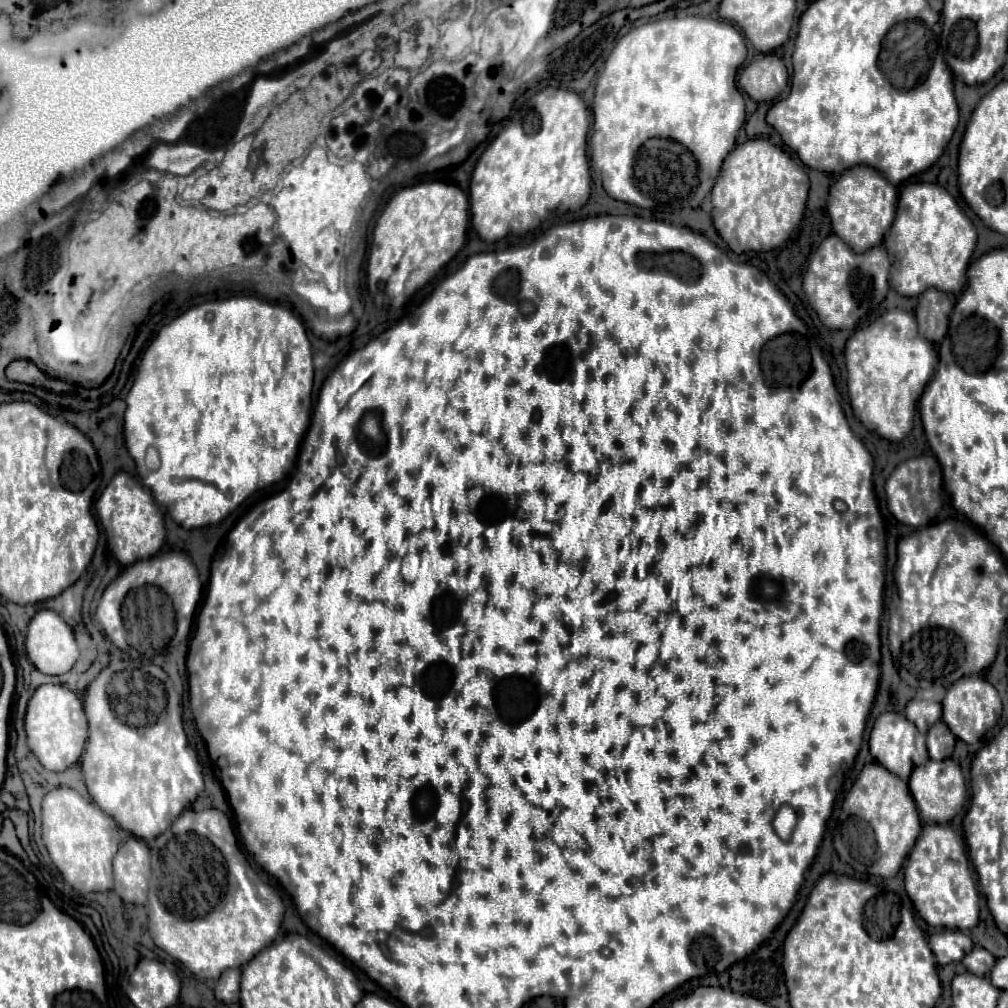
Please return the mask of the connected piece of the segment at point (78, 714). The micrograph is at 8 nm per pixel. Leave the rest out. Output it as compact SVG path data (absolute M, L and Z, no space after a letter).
M40 685L28 701L26 735L30 751L48 771L64 771L80 759L88 737L88 723L82 701L64 685Z

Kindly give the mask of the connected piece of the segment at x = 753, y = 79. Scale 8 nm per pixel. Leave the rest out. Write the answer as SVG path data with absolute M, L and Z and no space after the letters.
M774 53L758 55L748 67L742 69L738 75L738 85L754 99L754 101L768 101L780 95L786 87L788 71L780 57Z

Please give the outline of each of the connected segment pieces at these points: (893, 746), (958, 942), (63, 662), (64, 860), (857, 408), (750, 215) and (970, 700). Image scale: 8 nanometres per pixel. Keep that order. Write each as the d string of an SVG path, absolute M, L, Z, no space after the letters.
M882 713L872 727L870 733L870 753L872 757L884 765L888 771L898 775L902 781L908 781L910 773L916 766L922 765L929 759L926 748L926 733L922 735L912 721L908 721L900 713Z
M942 931L930 937L930 949L940 965L960 961L972 949L972 939L962 931Z
M42 609L28 625L26 653L38 671L62 675L76 663L78 645L64 619L50 609Z
M70 787L48 791L42 801L42 841L64 881L76 891L94 893L112 889L112 857L120 845L118 825L110 815L102 813L94 801L84 799Z
M888 309L846 341L844 357L854 415L880 437L902 441L912 431L916 401L934 373L934 347L918 333L914 315L904 309Z
M764 137L748 139L730 151L716 177L710 193L714 227L734 253L780 247L802 219L808 187L808 175L788 153Z
M970 675L970 677L962 677L956 683L952 684L946 691L944 701L944 715L942 721L948 725L948 729L962 741L966 743L976 743L988 729L992 729L1002 713L1002 701L998 691L982 677L978 675Z

